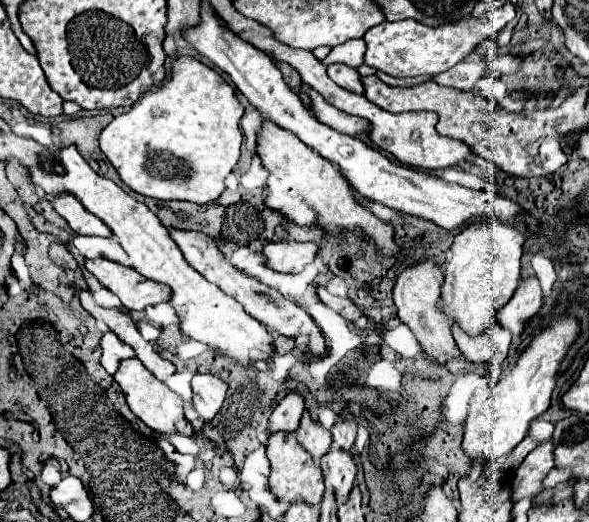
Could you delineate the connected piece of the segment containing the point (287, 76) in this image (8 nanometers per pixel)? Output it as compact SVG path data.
M272 60L274 64L276 64L276 68L282 72L282 80L288 84L288 88L292 88L292 92L296 92L296 96L300 98L300 102L304 104L304 108L308 110L308 114L312 116L312 118L316 118L314 116L314 112L312 112L312 100L308 98L308 94L304 92L304 82L300 80L300 74L290 66L290 64L284 64L284 62L278 62L278 60Z

